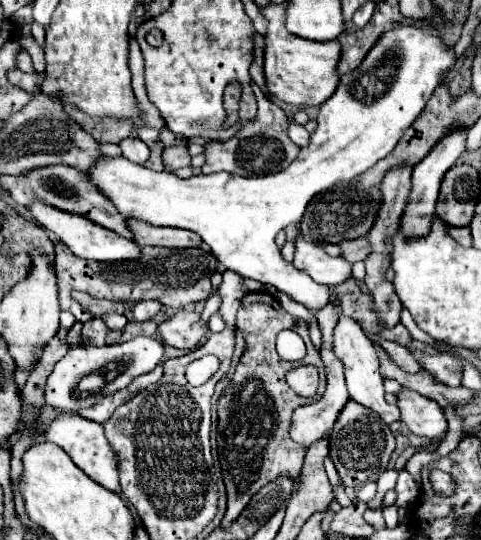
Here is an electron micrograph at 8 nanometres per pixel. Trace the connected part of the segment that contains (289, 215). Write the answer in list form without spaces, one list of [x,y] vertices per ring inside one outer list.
[[[403,23],[383,33],[363,63],[341,77],[335,93],[319,107],[317,127],[311,133],[309,145],[301,147],[297,159],[281,173],[263,177],[211,173],[181,179],[175,173],[147,169],[125,155],[101,155],[95,167],[89,169],[87,181],[107,195],[123,217],[195,231],[225,269],[259,283],[269,283],[307,309],[319,309],[329,299],[327,287],[315,283],[307,273],[295,269],[295,265],[285,263],[275,245],[275,235],[287,225],[299,223],[317,193],[337,183],[349,183],[391,153],[433,91],[455,69],[455,63],[453,47],[443,43],[433,23]]]

